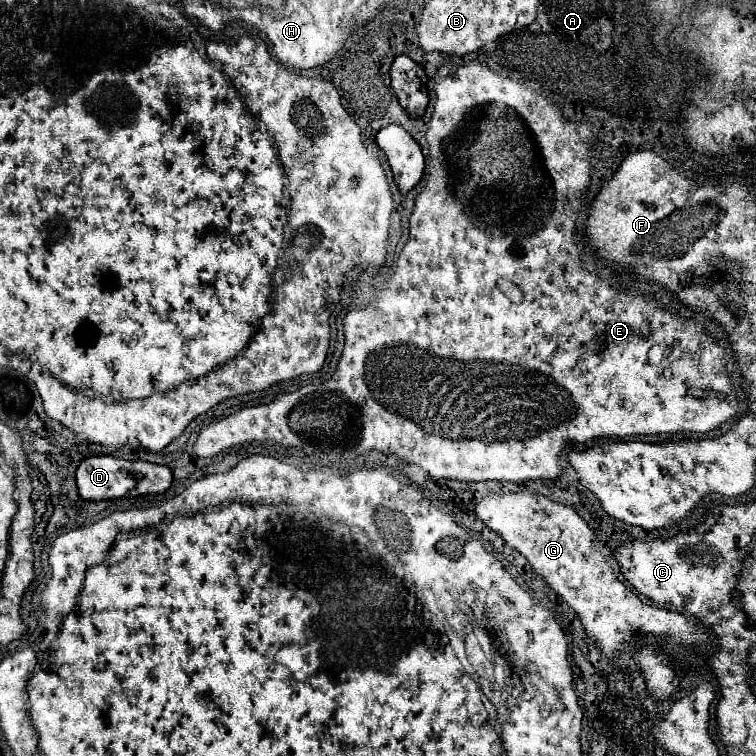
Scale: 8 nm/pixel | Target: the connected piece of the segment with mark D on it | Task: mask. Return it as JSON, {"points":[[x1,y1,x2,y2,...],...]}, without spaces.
{"points":[[113,455,87,457,77,467,77,489,83,499,117,499,117,497,137,497,149,493,163,493,171,485,171,469,165,465,153,465,147,461,127,461]]}

